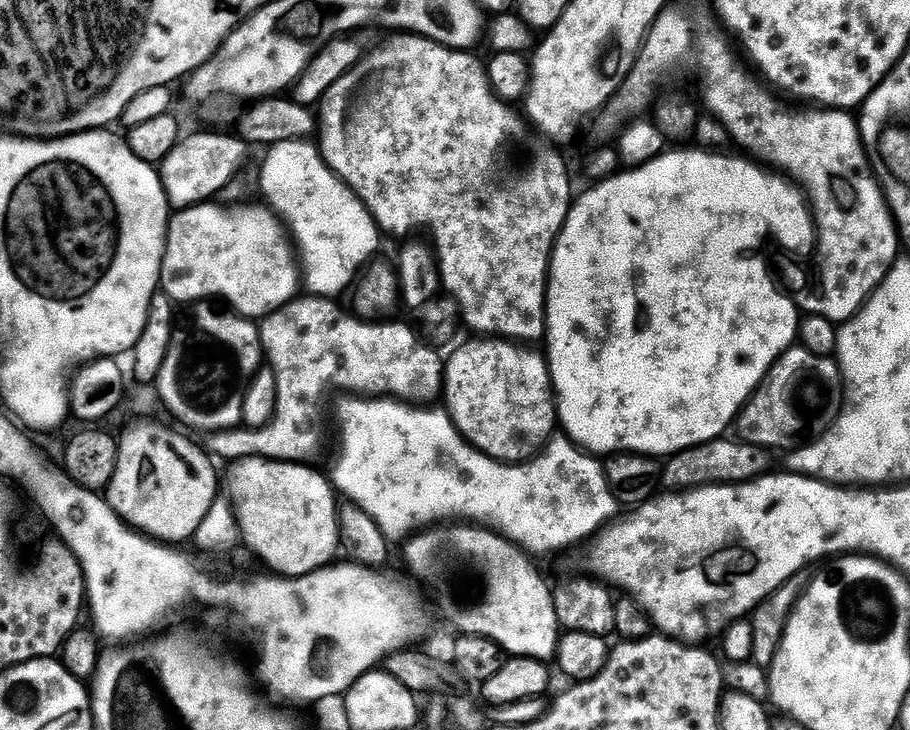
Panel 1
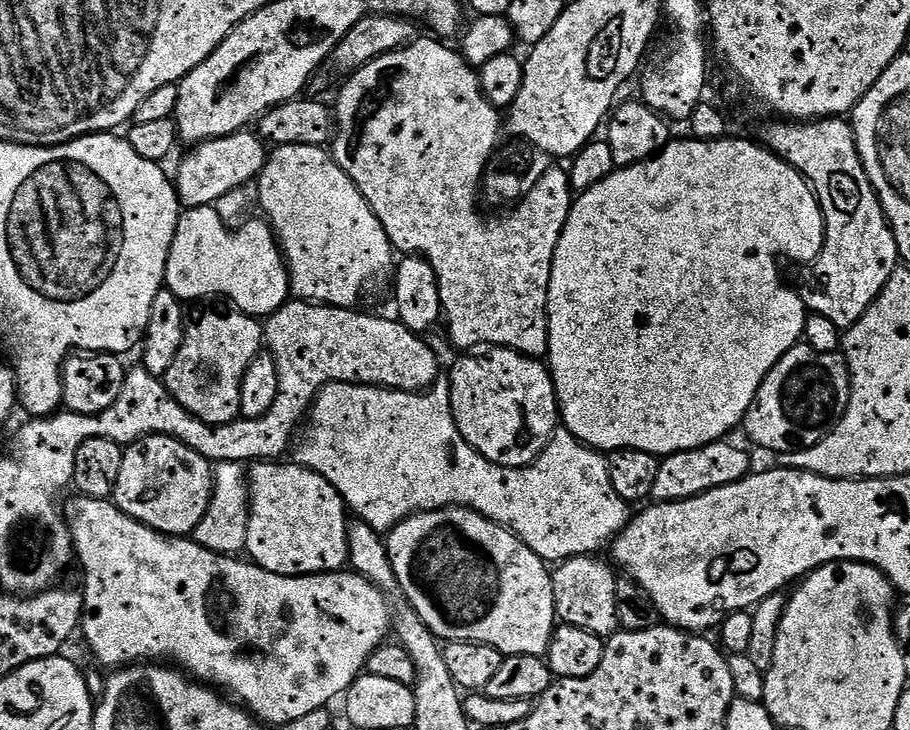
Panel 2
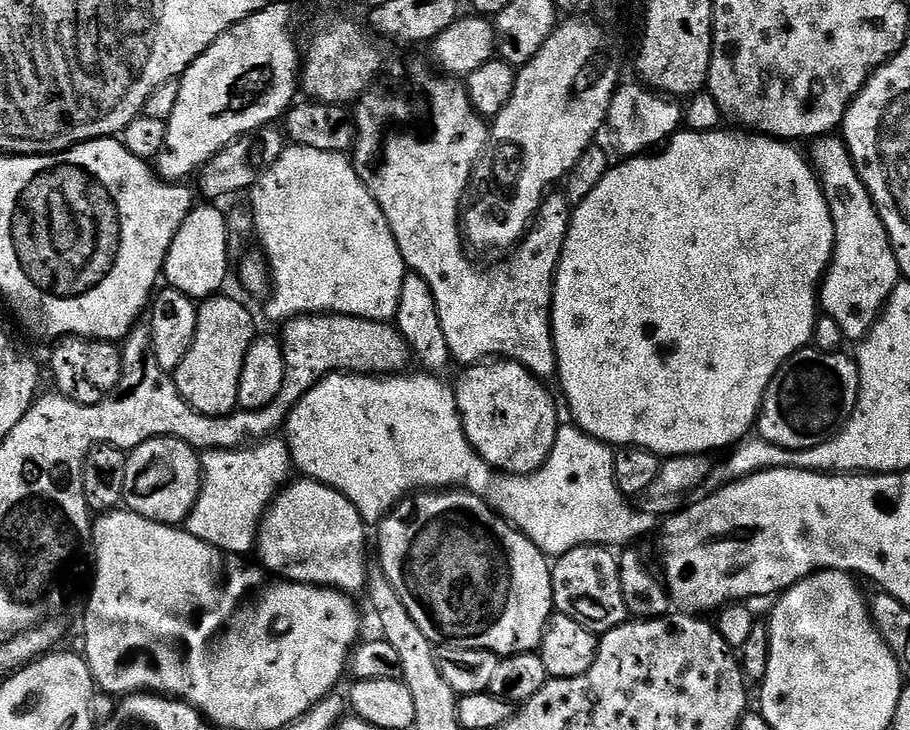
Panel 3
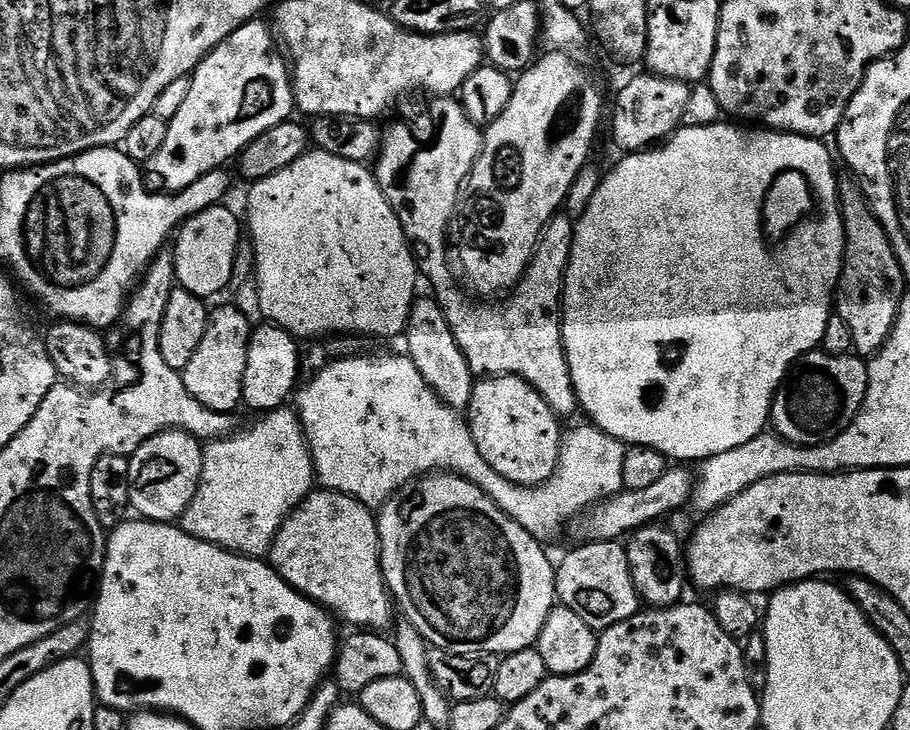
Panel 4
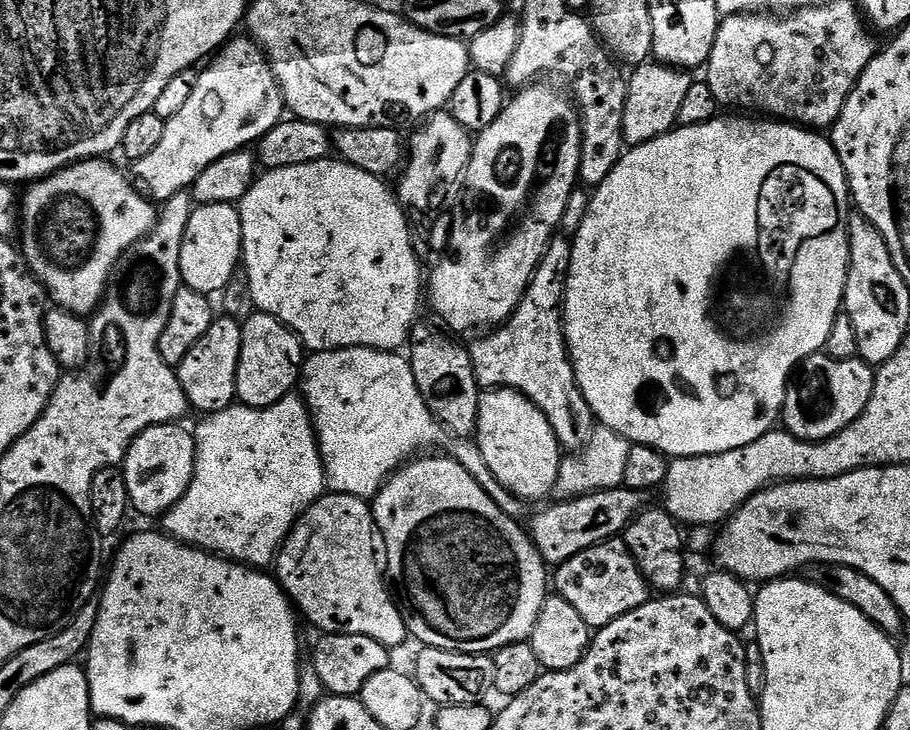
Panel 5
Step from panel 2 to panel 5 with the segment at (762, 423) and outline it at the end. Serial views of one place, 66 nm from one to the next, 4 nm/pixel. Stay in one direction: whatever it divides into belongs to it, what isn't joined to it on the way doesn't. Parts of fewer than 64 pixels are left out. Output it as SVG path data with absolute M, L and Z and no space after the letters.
M846 315L834 318L826 354L807 356L796 369L788 386L782 413L782 428L808 444L829 440L849 428L866 410L870 394L874 394L876 374L873 365L858 356L858 333Z

